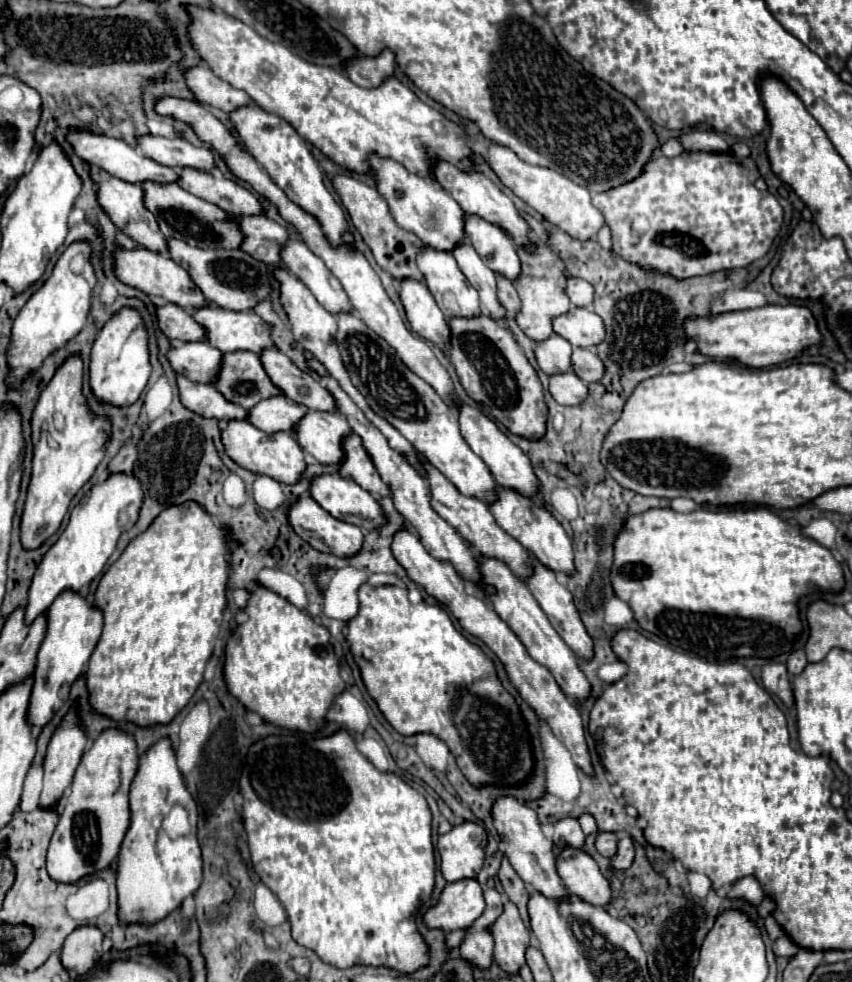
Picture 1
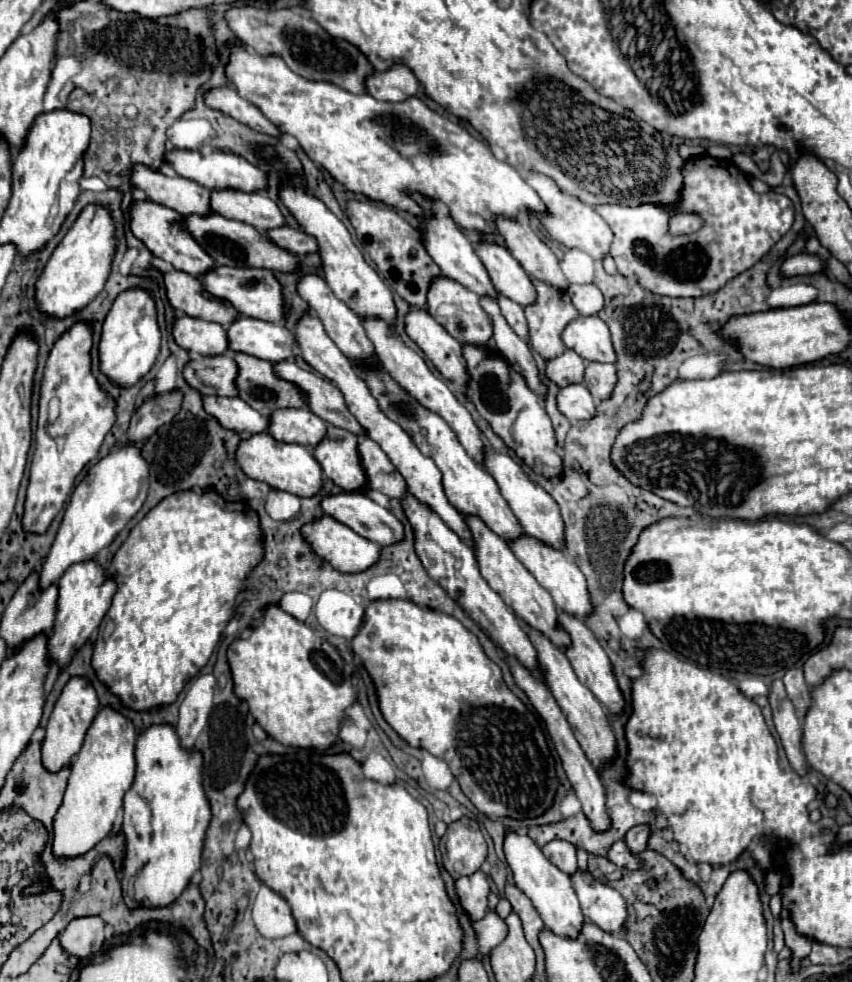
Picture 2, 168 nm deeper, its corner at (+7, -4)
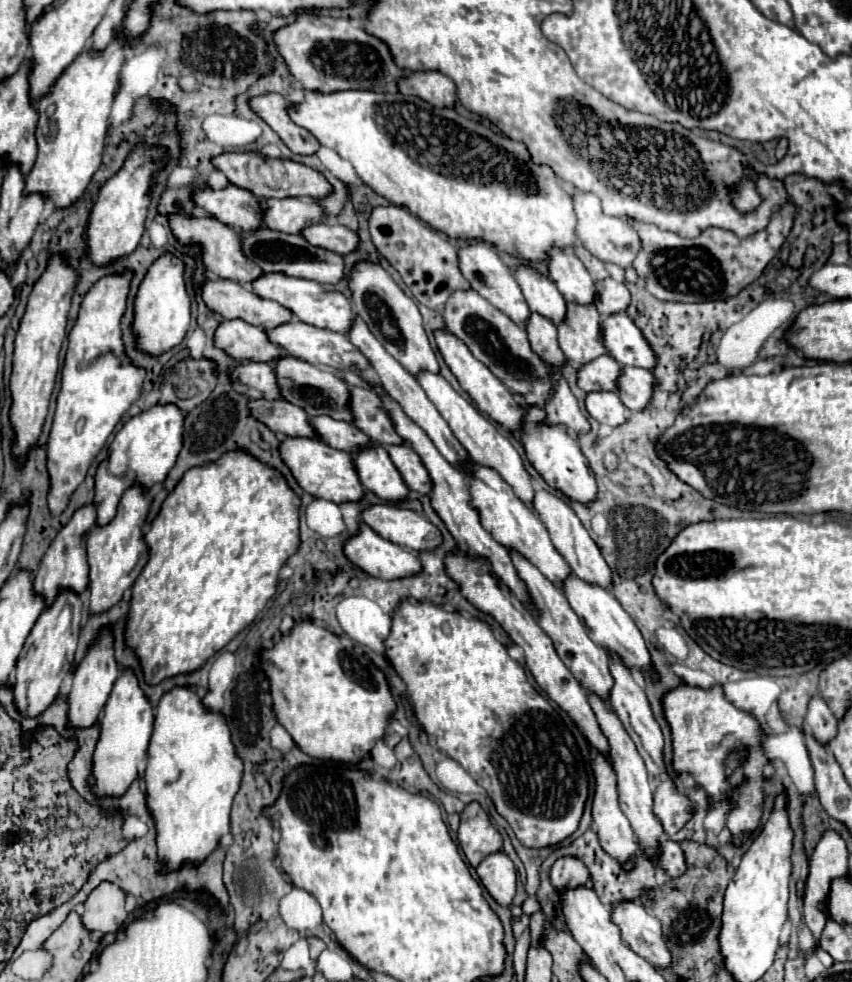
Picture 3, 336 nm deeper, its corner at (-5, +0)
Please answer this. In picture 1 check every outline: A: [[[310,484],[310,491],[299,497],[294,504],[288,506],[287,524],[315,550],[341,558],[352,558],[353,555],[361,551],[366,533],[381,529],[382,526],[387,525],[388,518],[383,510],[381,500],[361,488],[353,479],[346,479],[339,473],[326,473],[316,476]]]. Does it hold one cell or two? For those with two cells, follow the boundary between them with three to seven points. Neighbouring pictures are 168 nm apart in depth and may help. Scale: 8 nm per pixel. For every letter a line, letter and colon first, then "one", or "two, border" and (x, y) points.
A: two, border (309, 492), (334, 517), (358, 525), (366, 532)

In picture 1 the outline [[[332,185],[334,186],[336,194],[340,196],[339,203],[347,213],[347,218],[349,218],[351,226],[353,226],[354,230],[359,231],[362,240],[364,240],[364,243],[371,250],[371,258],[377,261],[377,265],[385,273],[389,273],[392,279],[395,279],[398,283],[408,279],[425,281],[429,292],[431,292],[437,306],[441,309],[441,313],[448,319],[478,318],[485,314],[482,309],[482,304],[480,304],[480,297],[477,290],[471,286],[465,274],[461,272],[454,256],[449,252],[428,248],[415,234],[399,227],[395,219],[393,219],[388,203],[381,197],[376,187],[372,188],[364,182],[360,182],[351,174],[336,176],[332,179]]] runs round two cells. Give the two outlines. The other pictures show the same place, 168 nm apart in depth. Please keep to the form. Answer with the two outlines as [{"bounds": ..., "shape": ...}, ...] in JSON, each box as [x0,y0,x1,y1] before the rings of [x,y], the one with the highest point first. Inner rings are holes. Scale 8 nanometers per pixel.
[{"bounds":[332,174,427,283],"shape":[[[351,174],[339,175],[332,179],[336,194],[340,196],[339,203],[347,213],[347,218],[354,230],[359,231],[362,240],[371,250],[371,258],[377,265],[389,273],[392,279],[401,283],[403,280],[424,281],[423,273],[416,263],[418,254],[426,250],[427,246],[415,234],[408,232],[396,224],[390,212],[388,203],[381,197],[376,187],[372,188],[360,182]]]},{"bounds":[416,248,485,318],"shape":[[[426,248],[418,254],[416,263],[419,271],[423,273],[425,284],[433,296],[441,313],[450,318],[478,318],[485,314],[480,304],[477,290],[468,282],[465,274],[461,272],[453,255],[449,252]]]}]

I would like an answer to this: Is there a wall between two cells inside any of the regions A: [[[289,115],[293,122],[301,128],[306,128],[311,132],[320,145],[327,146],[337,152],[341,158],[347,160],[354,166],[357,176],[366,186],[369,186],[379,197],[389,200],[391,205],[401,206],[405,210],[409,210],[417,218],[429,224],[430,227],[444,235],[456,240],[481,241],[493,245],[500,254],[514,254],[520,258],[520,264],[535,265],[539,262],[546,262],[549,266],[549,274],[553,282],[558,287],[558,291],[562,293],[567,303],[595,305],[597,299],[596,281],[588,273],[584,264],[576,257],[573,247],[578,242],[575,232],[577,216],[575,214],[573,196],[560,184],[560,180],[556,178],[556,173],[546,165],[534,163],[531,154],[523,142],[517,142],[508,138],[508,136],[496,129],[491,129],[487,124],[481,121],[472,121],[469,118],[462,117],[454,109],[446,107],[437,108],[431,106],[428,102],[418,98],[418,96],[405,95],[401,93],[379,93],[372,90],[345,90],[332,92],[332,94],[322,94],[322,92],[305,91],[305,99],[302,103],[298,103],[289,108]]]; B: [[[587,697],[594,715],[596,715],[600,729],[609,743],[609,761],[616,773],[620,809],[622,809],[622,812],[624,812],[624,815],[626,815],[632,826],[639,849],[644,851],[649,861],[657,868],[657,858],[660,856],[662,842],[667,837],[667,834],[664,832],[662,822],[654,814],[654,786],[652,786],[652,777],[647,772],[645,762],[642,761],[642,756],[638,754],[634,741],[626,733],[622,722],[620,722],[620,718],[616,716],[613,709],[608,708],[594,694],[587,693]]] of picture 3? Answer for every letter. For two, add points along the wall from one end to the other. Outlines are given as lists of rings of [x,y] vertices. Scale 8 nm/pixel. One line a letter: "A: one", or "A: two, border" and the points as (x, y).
A: two, border (571, 250), (555, 247), (549, 253), (548, 262)
B: one

